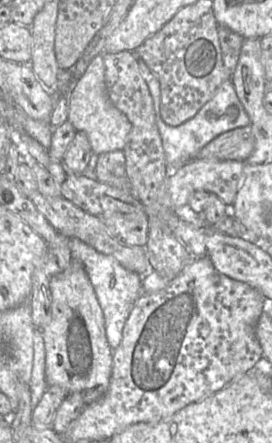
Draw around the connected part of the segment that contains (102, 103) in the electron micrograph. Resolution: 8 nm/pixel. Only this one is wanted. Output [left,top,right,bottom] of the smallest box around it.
[67,55,131,155]

